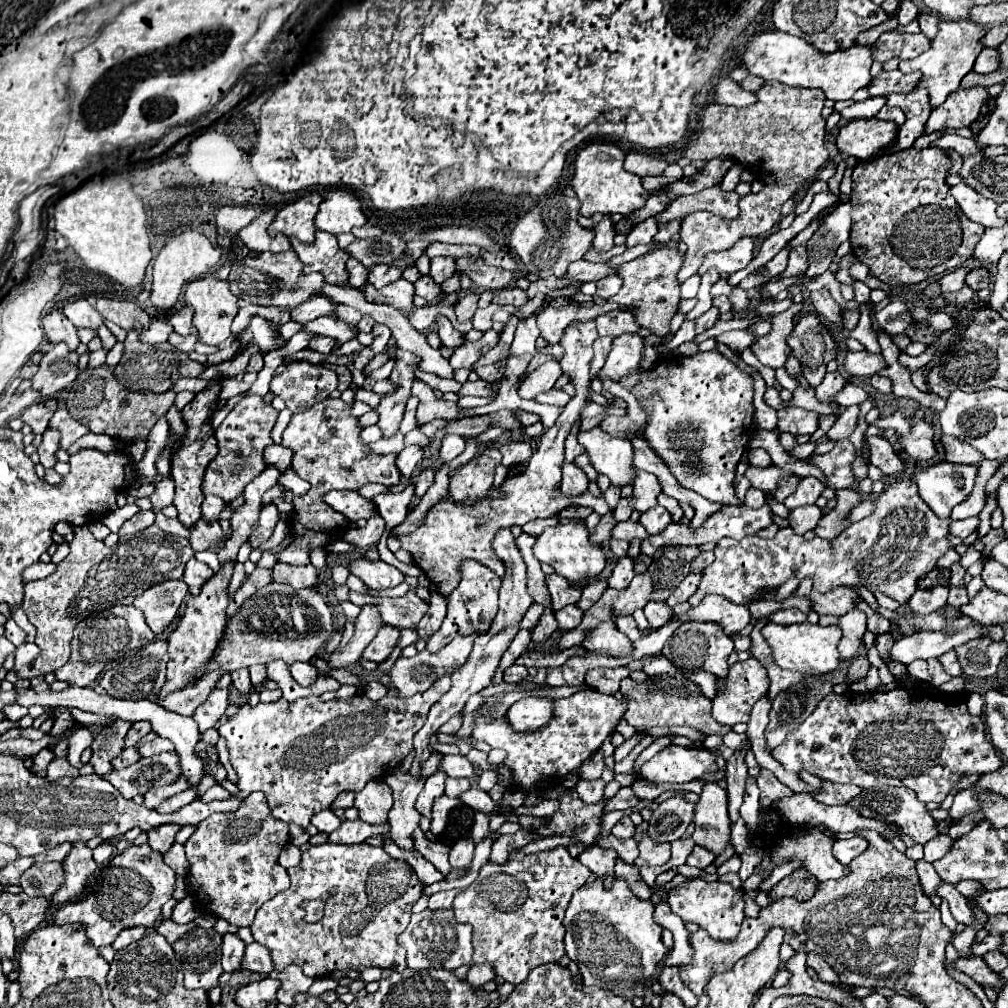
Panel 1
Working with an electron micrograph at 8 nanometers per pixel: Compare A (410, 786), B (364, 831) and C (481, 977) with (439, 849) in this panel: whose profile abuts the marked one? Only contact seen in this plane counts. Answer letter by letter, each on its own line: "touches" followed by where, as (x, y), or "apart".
A: touches (413, 839)
B: apart
C: apart

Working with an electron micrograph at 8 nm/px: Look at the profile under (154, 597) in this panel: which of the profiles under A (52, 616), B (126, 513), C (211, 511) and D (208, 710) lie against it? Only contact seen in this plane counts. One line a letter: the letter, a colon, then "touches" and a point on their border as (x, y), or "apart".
A: touches (155, 584)
B: apart
C: apart
D: apart

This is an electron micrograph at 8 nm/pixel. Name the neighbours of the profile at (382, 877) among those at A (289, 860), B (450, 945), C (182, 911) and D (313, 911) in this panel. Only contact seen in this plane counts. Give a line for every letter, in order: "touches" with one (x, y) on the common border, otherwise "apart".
A: touches (298, 863)
B: touches (401, 944)
C: apart
D: touches (305, 910)

